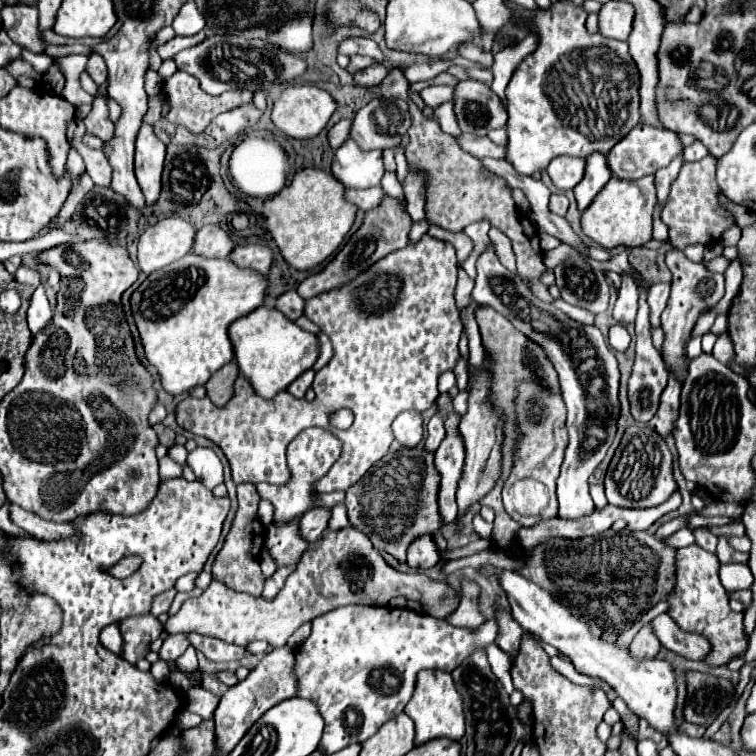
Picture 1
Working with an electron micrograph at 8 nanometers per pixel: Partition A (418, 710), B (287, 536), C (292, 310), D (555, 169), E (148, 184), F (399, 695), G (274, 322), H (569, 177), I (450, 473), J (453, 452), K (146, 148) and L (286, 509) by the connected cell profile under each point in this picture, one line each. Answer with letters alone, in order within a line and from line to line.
A
B
C
D H
E K
F
G
I J
L

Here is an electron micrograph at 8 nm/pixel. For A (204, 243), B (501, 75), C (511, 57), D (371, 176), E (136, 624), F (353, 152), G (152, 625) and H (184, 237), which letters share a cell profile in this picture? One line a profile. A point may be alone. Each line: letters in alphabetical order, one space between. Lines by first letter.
A
B C
D F
E G
H

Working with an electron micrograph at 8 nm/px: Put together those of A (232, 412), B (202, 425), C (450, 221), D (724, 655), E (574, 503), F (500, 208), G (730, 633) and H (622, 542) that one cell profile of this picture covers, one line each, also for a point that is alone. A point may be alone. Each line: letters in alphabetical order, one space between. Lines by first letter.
A B
C F
D G
E
H

